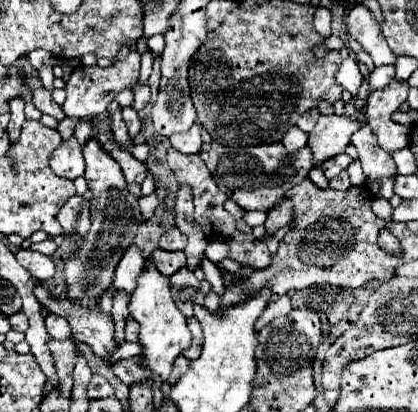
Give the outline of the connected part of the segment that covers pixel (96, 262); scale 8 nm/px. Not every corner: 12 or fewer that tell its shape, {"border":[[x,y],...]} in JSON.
{"border":[[83,145],[91,231],[65,263],[67,295],[97,303],[141,211],[119,163]]}

